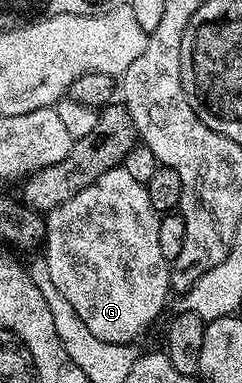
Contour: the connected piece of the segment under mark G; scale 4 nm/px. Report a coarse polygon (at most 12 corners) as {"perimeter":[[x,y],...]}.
{"perimeter":[[123,167],[45,217],[51,283],[103,343],[171,294],[162,214]]}

